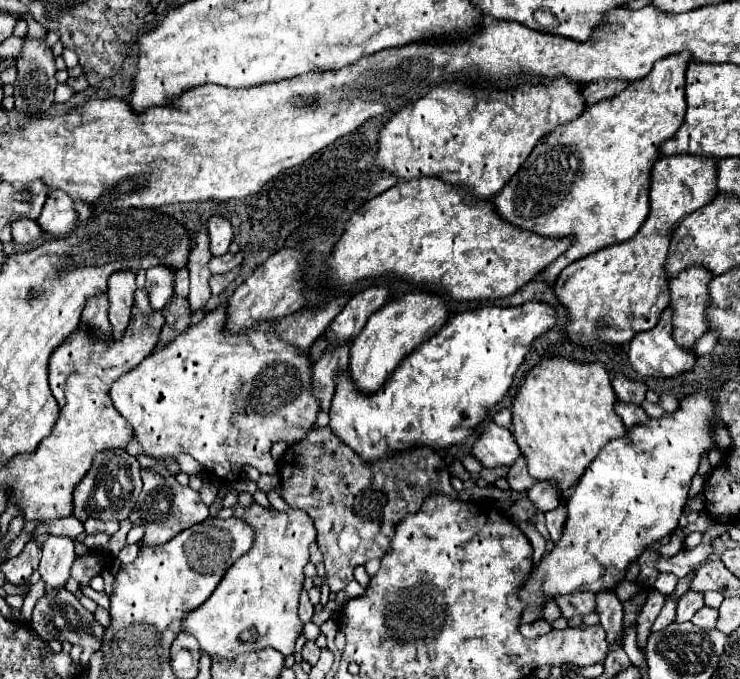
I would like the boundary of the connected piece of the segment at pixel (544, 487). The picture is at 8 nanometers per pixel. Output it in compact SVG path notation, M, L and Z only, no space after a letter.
M537 482L531 490L527 490L527 498L537 506L539 512L549 512L559 504L561 494L557 494L557 490L553 490L553 486L547 482Z

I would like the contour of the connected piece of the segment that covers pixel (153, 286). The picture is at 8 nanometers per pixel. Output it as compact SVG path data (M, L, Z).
M165 268L147 270L145 290L147 290L147 296L149 296L153 310L163 310L169 304L169 298L173 296L173 274L171 274L171 270L165 270Z

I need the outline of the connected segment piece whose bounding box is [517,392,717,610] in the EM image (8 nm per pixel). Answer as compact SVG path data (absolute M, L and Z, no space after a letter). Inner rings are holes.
M693 394L681 400L675 414L667 414L659 420L649 420L627 430L627 438L609 440L597 458L587 466L585 474L577 482L573 496L567 500L567 520L561 540L555 542L553 550L543 554L541 562L533 566L531 574L523 582L519 600L525 602L527 610L545 610L547 600L559 594L573 592L603 592L615 590L625 578L625 572L633 560L637 560L651 544L671 534L677 524L681 510L687 502L691 478L699 468L699 458L705 450L713 448L715 442L709 436L709 424L715 424L713 402L707 394Z

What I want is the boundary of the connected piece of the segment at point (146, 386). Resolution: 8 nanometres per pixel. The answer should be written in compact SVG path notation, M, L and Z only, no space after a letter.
M217 308L209 314L205 314L205 318L187 328L183 334L179 334L171 344L167 344L163 350L147 356L137 368L133 368L129 374L121 376L113 386L111 386L111 400L113 400L113 406L119 410L119 414L131 424L131 428L135 430L135 438L139 440L139 444L143 446L143 454L151 456L151 458L157 458L157 460L165 460L165 458L171 458L175 462L177 454L189 454L193 456L203 468L205 472L211 472L217 479L225 479L231 472L231 480L237 480L243 472L245 466L255 466L261 474L271 474L275 470L275 462L269 454L271 446L275 442L285 442L287 446L295 444L295 442L301 442L307 432L311 430L311 426L315 424L315 416L317 416L317 400L313 398L313 394L309 394L309 382L311 382L311 364L309 364L309 358L307 354L301 354L299 350L295 350L293 346L281 342L273 330L273 322L267 322L265 328L257 326L253 330L249 330L249 334L221 334L221 330L225 328L225 308Z

